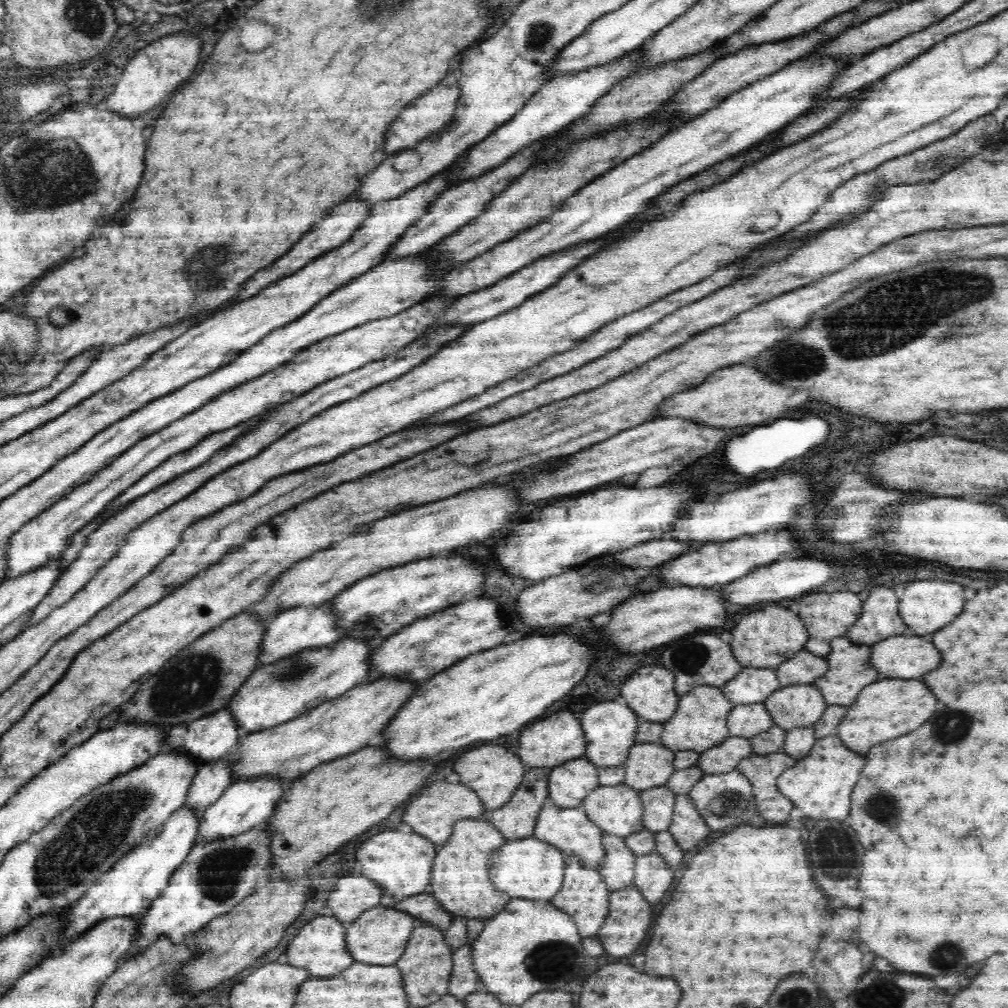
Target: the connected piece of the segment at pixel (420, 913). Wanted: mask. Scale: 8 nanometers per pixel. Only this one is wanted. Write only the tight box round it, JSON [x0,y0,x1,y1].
[393,891,454,931]

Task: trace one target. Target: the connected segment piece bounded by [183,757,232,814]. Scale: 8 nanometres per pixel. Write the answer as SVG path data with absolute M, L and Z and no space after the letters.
M225 757L200 766L190 790L186 792L183 808L202 814L206 806L218 800L231 784Z

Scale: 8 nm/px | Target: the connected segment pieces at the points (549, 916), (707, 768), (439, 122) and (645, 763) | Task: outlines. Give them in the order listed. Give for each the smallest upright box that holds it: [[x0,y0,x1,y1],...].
[[468,897,586,1005],[697,736,753,773],[386,70,460,154],[623,742,675,792]]

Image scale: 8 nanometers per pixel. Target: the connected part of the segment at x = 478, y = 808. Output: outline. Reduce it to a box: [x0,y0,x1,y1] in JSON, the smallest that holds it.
[404,782,483,846]

